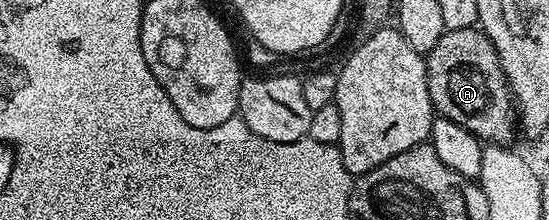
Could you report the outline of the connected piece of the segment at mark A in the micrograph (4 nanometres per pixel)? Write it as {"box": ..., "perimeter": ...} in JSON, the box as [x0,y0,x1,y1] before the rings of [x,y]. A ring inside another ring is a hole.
{"box":[425,27,517,143],"perimeter":[[[478,27],[447,30],[425,59],[431,106],[442,119],[465,126],[481,142],[512,143],[515,132],[517,136],[515,102],[497,50],[485,33]]]}

